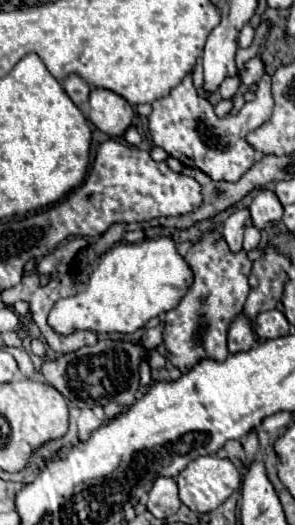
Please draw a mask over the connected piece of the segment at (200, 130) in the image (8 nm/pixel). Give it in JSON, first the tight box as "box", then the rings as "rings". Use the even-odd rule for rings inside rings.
{"box":[148,74,274,182],"rings":[[[188,74],[176,88],[172,88],[172,92],[166,98],[152,102],[148,128],[154,144],[164,148],[170,156],[178,158],[180,162],[200,168],[214,182],[240,180],[242,174],[256,160],[254,148],[246,144],[246,132],[258,128],[258,124],[264,124],[274,108],[274,100],[270,96],[270,74],[264,74],[262,82],[258,82],[256,86],[258,86],[256,100],[246,102],[238,112],[238,116],[228,114],[226,118],[218,118],[214,114],[212,104],[196,94],[196,88],[192,86],[192,76]]]}

